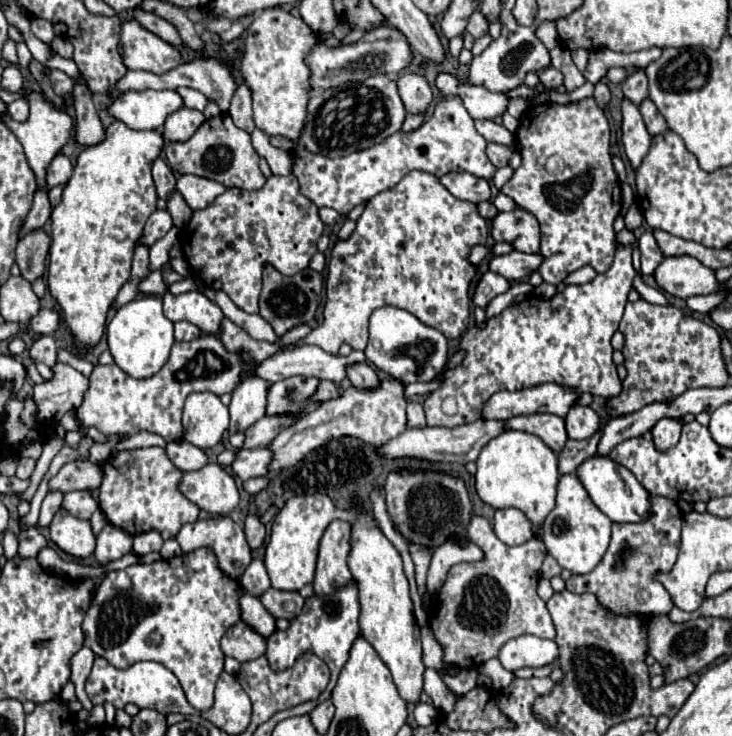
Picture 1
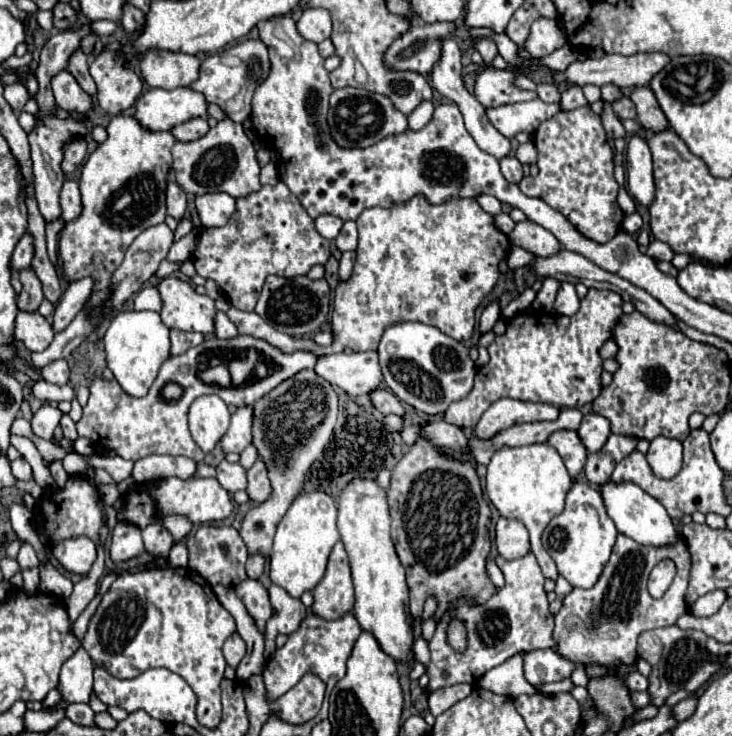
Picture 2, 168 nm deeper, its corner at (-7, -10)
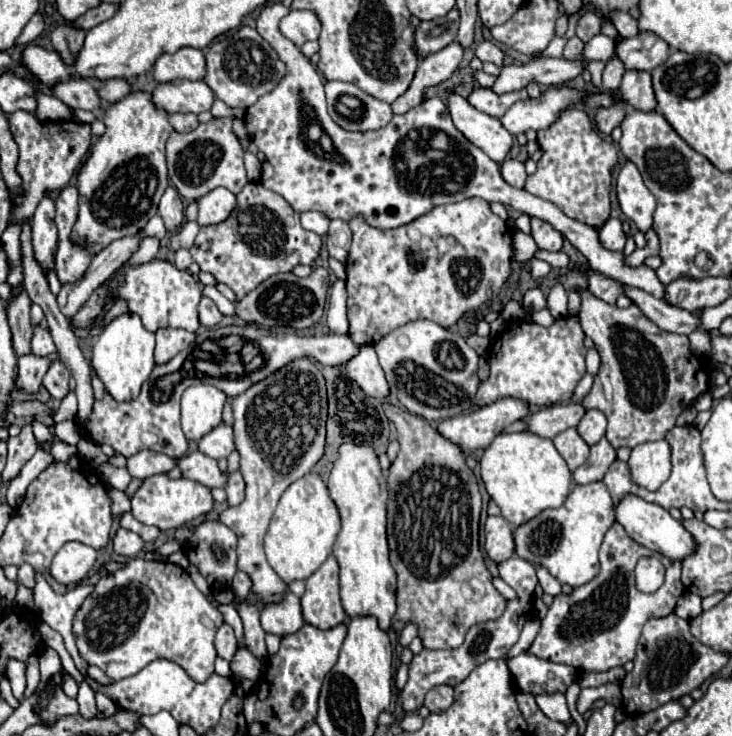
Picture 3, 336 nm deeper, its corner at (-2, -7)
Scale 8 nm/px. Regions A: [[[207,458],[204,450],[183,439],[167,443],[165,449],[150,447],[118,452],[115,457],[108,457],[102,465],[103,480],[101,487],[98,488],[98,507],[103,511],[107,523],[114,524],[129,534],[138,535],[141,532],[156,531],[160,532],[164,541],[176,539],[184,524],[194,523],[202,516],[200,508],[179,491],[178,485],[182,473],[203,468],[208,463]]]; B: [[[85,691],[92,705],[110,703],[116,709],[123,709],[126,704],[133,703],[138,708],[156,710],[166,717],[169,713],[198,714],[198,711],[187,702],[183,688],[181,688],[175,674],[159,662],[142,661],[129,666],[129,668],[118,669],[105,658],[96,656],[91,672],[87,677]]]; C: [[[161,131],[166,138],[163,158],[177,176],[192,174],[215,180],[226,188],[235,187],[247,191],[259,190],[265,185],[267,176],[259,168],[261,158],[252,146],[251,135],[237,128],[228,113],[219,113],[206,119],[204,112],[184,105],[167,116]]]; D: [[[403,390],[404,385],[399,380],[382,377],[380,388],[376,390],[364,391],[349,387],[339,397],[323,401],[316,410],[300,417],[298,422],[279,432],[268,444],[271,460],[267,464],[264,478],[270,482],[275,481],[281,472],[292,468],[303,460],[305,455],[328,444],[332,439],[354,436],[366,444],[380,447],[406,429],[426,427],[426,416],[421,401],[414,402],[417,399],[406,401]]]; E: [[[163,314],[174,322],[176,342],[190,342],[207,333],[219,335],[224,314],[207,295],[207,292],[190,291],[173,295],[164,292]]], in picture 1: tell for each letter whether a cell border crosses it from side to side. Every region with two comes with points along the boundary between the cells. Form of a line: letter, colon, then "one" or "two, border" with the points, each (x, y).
A: two, border (165, 449), (164, 452), (168, 459), (182, 472)
B: one
C: two, border (205, 118), (184, 141), (166, 141)
D: two, border (408, 401), (405, 404), (407, 428)
E: two, border (174, 322), (179, 320), (190, 321), (203, 333)

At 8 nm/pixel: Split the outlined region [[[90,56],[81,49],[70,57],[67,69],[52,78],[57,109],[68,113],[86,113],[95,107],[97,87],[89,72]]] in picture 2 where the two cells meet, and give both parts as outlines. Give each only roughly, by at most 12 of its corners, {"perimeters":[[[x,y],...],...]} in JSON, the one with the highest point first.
{"perimeters":[[[76,50],[67,70],[80,88],[96,97],[97,87],[89,72],[90,56]],[[67,69],[52,78],[57,109],[86,113],[95,100]]]}

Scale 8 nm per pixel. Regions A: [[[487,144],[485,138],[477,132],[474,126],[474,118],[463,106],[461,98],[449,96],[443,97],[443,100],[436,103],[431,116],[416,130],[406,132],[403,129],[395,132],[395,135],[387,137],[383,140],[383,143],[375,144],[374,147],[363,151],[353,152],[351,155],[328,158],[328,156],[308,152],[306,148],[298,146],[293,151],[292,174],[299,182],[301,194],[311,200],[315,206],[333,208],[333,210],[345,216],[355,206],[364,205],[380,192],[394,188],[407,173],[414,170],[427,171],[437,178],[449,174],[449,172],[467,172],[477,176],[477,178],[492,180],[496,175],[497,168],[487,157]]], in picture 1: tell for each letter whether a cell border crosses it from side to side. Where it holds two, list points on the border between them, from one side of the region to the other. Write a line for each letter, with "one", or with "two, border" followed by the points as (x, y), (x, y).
A: one

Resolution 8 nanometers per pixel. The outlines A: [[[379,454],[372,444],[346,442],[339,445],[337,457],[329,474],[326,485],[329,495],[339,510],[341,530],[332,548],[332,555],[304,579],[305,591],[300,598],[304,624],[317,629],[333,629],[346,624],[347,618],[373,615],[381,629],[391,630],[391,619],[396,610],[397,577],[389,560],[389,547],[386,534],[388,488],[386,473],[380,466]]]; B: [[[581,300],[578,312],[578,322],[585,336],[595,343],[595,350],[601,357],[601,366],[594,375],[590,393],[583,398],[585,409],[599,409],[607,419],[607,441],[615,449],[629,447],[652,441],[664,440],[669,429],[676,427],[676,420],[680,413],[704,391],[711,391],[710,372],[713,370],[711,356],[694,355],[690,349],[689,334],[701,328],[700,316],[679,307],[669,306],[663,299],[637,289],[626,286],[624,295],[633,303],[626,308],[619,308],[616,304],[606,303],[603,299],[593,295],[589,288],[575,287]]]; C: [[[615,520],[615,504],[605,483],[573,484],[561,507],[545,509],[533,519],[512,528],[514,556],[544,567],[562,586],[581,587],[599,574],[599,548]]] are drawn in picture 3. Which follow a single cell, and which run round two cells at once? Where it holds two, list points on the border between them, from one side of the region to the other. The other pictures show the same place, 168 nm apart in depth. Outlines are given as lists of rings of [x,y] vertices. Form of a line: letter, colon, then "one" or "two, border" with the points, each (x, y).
A: two, border (332, 554), (338, 565), (340, 602), (347, 617)
B: two, border (633, 303), (664, 330), (678, 332), (687, 336)
C: one

